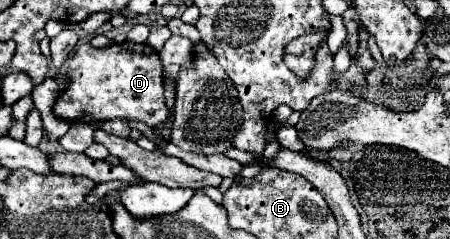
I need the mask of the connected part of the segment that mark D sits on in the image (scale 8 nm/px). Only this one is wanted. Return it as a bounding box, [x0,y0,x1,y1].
[51,40,169,128]

